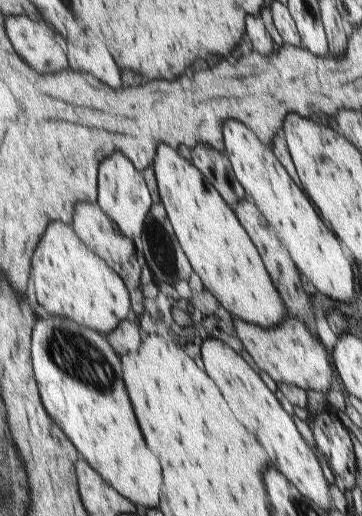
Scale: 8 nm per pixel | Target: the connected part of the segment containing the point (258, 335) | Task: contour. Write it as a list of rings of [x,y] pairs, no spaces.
[[[288,316],[277,324],[277,326],[264,328],[234,317],[234,325],[237,338],[243,342],[243,348],[247,348],[247,350],[251,352],[251,358],[253,358],[257,366],[266,374],[269,374],[274,382],[277,384],[294,385],[306,391],[313,390],[327,394],[329,388],[331,388],[331,382],[333,382],[333,378],[335,378],[333,366],[331,366],[331,354],[329,354],[329,350],[325,348],[325,344],[315,338],[316,332],[311,334],[309,327],[305,326],[304,322]]]

